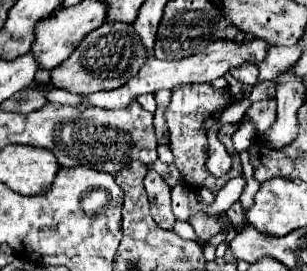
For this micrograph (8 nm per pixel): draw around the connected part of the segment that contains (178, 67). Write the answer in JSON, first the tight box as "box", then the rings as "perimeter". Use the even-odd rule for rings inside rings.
{"box":[83,39,269,109],"perimeter":[[[253,39],[251,43],[235,43],[235,41],[215,41],[211,43],[203,53],[191,55],[185,59],[175,59],[175,61],[161,61],[155,57],[149,57],[147,63],[139,69],[139,73],[129,79],[123,87],[111,89],[111,91],[99,91],[83,97],[85,107],[105,107],[105,109],[123,109],[129,105],[129,101],[137,99],[143,93],[155,93],[159,89],[173,89],[179,85],[189,85],[189,83],[211,83],[213,79],[225,75],[229,67],[237,67],[241,63],[257,63],[265,57],[265,51],[269,49],[269,43],[263,39]]]}

